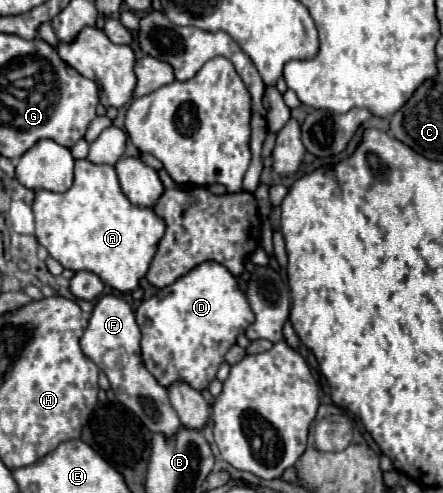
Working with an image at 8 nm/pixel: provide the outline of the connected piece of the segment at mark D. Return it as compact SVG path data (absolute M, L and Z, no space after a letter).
M215 261L201 263L177 279L177 283L143 300L135 317L143 333L143 361L155 379L163 387L169 387L173 381L187 381L199 391L215 379L223 353L253 323L253 311L245 293L239 289L235 277Z

